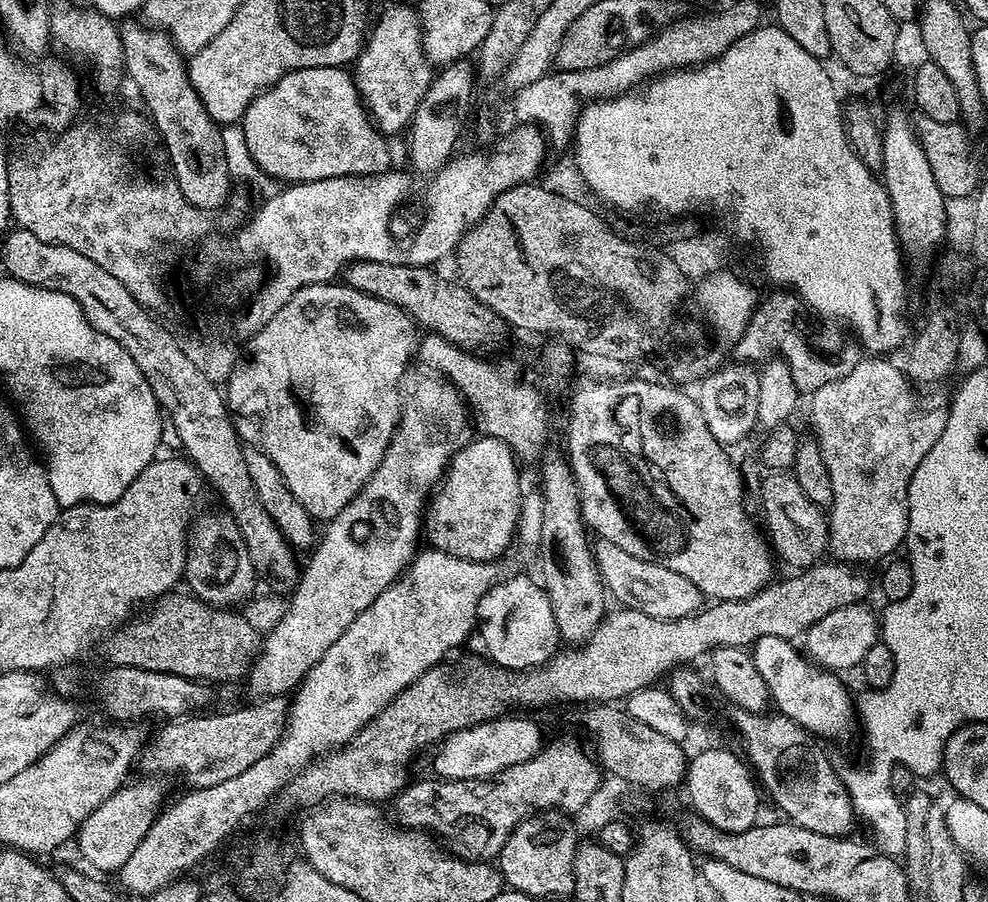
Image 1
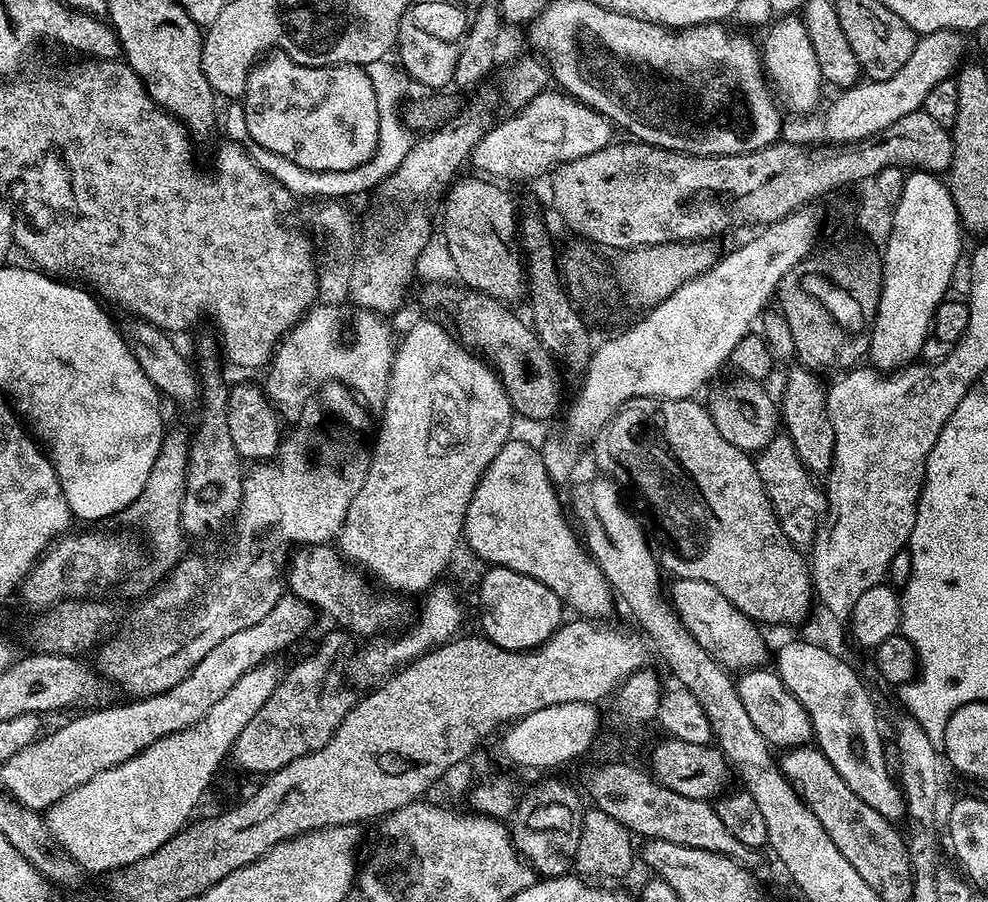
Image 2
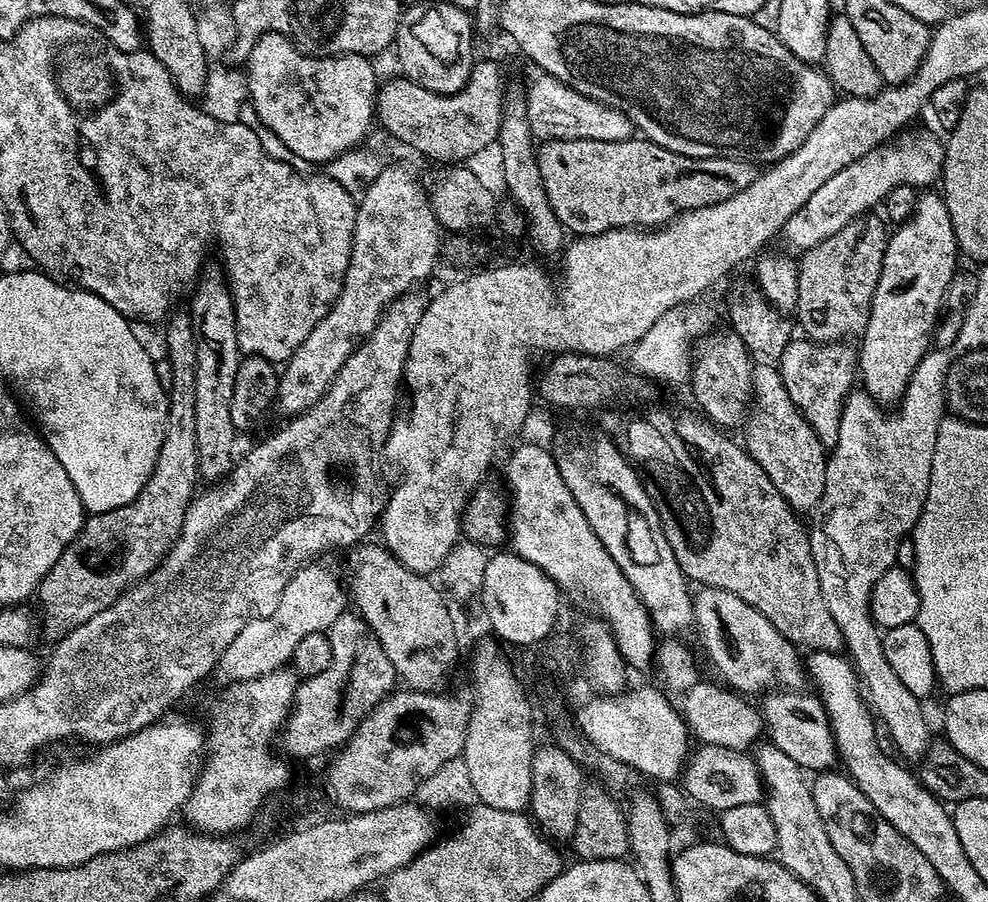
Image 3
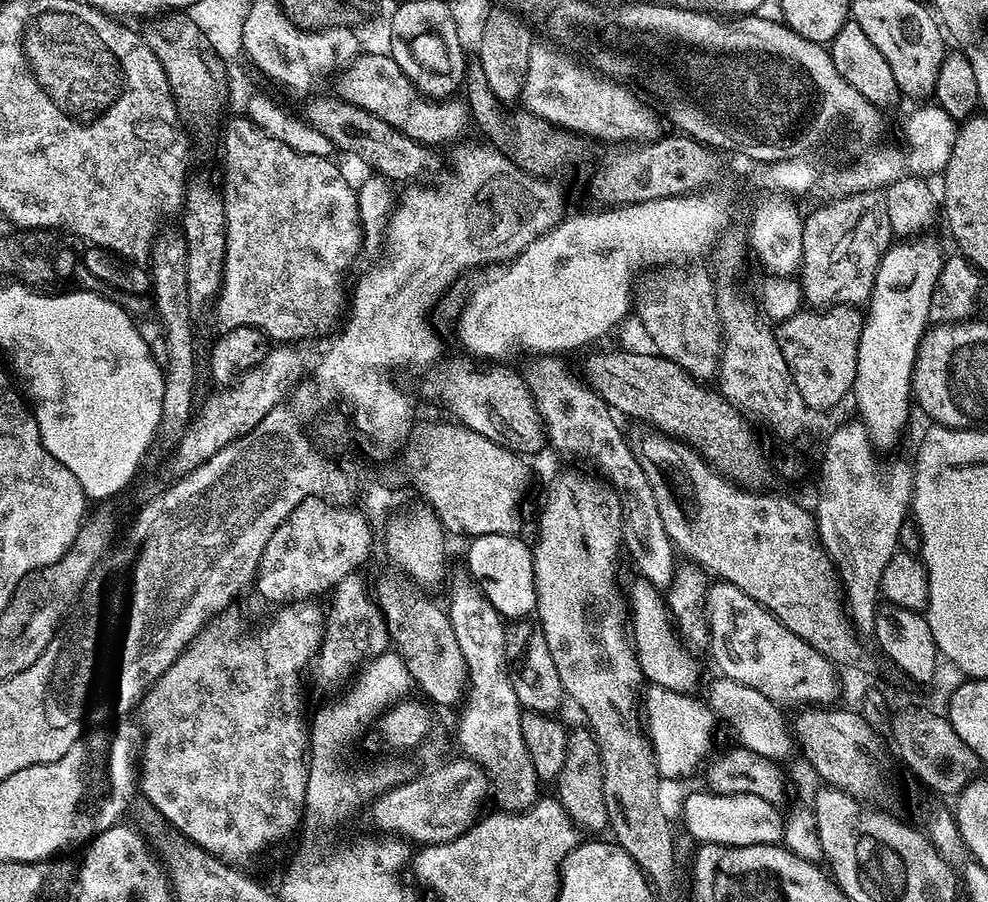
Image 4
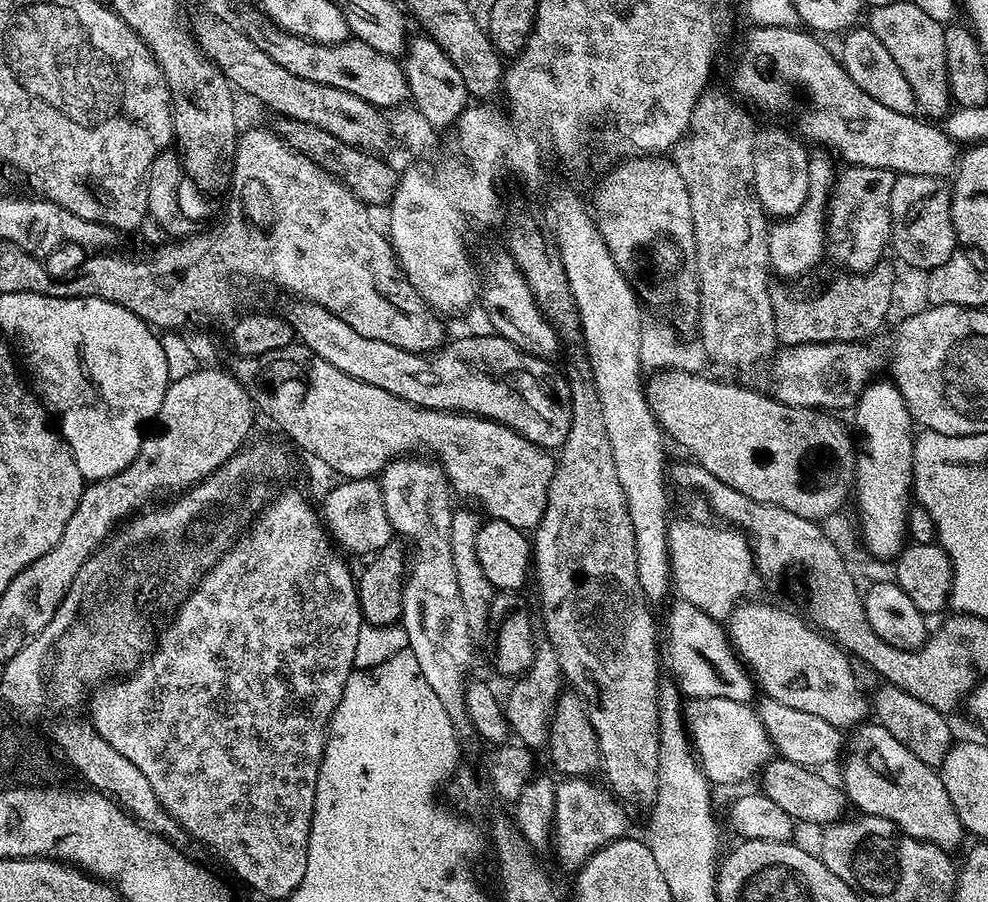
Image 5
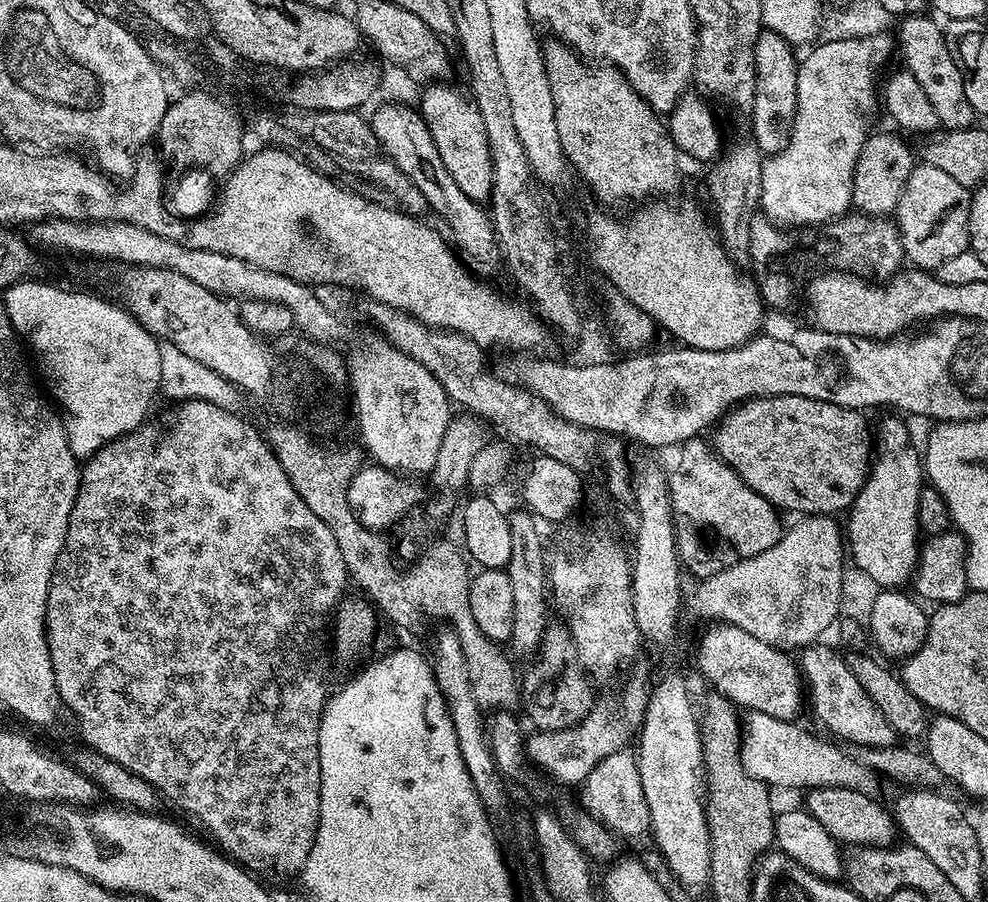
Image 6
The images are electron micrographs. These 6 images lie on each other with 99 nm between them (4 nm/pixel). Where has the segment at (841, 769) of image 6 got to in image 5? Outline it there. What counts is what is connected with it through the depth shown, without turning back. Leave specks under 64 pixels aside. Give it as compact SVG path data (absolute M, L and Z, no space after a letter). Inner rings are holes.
M730 698L689 699L683 705L683 718L695 757L713 785L740 784L757 775L773 759L774 747L751 703L734 702Z

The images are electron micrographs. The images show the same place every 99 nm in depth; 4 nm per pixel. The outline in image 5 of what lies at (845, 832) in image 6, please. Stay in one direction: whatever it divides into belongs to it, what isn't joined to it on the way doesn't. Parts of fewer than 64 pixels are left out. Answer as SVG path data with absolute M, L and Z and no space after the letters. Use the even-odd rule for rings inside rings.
M773 758L760 769L758 781L760 780L759 791L766 798L784 810L792 819L801 824L820 824L827 826L836 823L849 811L850 801L844 795L843 787L831 784L824 776L819 776L819 771L811 767L804 767L783 758Z

